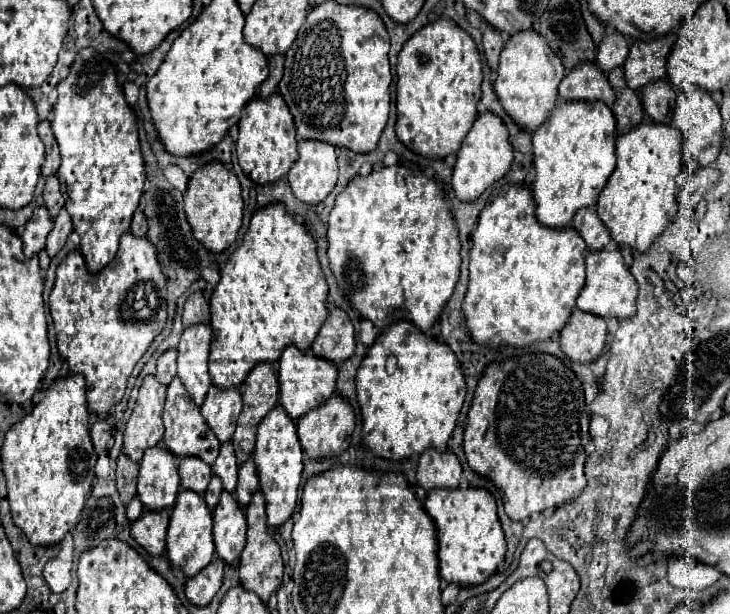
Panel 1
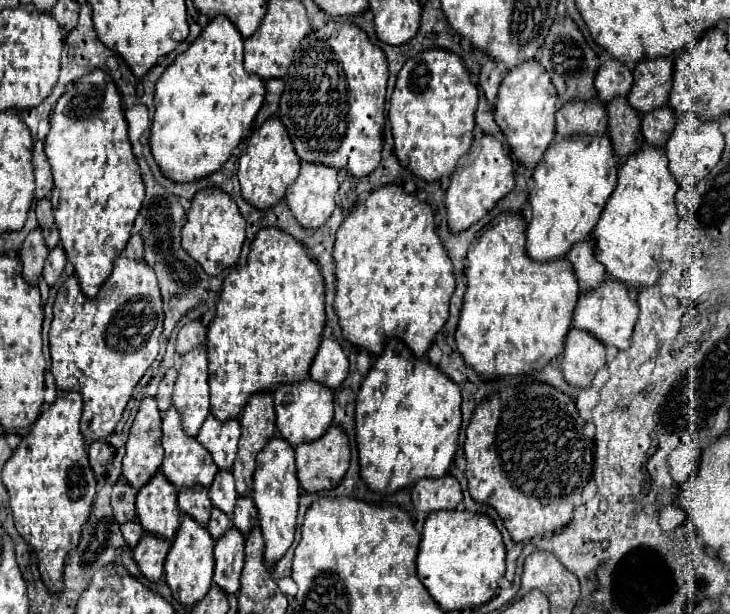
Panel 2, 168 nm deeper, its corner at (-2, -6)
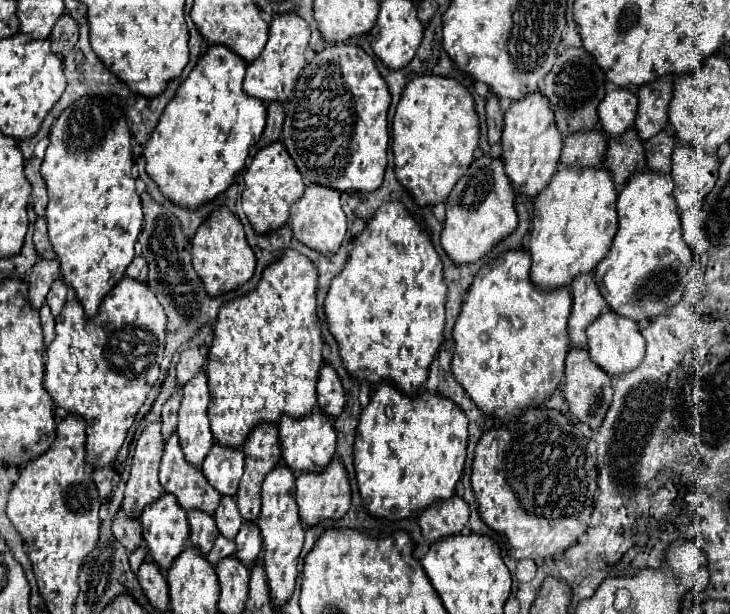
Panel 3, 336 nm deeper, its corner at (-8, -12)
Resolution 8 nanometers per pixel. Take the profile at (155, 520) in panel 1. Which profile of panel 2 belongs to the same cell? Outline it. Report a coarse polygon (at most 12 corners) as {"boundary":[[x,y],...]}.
{"boundary":[[146,534],[134,548],[140,572],[158,582],[170,542]]}

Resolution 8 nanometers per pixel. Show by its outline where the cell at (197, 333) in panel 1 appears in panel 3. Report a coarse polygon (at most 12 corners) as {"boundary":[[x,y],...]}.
{"boundary":[[200,370],[182,386],[178,438],[200,466],[214,444],[208,378]]}

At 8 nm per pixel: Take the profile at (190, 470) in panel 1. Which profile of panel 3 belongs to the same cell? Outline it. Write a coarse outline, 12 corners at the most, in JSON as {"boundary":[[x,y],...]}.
{"boundary":[[190,510],[192,544],[208,554],[220,534],[214,516]]}

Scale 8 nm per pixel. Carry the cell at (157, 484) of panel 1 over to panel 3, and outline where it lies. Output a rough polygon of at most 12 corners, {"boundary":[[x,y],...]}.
{"boundary":[[166,492],[142,510],[152,560],[168,570],[190,540],[186,510]]}

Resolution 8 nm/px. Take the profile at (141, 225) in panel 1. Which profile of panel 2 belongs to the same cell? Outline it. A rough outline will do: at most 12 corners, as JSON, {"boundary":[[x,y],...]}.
{"boundary":[[134,234],[124,250],[132,260],[144,258],[144,244]]}

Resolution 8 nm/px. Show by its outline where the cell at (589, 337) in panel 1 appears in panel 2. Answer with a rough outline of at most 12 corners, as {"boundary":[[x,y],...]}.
{"boundary":[[570,328],[560,362],[572,388],[586,388],[606,348],[588,332]]}

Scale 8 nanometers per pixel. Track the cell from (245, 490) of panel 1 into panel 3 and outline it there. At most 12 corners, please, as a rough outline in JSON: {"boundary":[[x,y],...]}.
{"boundary":[[244,522],[236,536],[238,560],[258,560],[262,536],[256,522]]}

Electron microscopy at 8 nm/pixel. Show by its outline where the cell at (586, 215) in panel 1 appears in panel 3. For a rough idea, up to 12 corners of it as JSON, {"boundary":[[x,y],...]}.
{"boundary":[[578,274],[568,320],[570,346],[586,346],[586,326],[608,306],[592,274]]}

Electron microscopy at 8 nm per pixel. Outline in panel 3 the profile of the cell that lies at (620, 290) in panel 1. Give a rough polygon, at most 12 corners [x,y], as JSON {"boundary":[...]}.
{"boundary":[[612,310],[586,328],[588,354],[610,376],[644,358],[638,322]]}

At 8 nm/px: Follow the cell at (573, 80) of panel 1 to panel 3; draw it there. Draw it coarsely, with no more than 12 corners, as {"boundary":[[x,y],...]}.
{"boundary":[[602,128],[564,138],[560,162],[598,166],[606,154]]}

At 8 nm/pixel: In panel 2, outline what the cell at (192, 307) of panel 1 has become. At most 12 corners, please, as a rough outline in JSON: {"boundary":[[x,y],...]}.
{"boundary":[[200,320],[180,328],[176,352],[184,356],[204,346],[206,328]]}

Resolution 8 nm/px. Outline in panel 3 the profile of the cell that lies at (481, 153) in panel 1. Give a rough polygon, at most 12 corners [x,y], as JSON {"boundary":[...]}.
{"boundary":[[476,158],[446,200],[440,242],[476,262],[518,226],[504,162]]}

